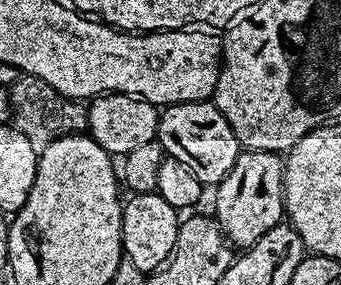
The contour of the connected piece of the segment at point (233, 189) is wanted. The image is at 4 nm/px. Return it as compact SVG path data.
M242 150L235 165L216 184L213 207L217 224L234 248L252 247L263 233L278 226L285 215L285 164L275 151Z

